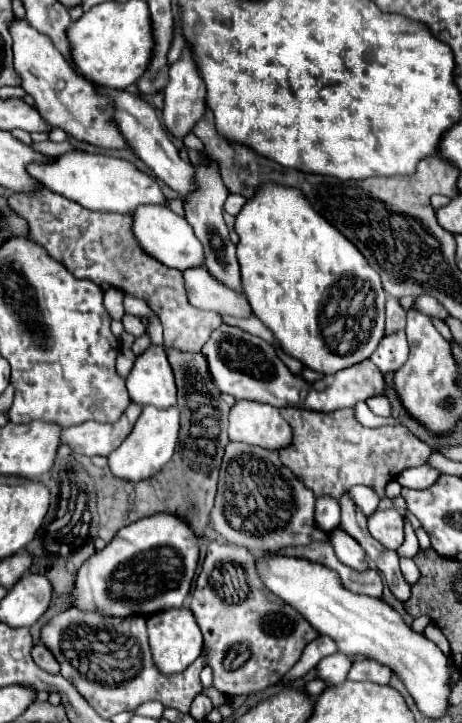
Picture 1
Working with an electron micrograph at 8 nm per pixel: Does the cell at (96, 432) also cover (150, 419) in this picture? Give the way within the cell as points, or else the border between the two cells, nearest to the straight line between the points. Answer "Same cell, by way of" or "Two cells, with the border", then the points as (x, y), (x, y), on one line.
Two cells, with the border (107, 456), (113, 453), (126, 440), (126, 437), (130, 435), (136, 421), (142, 414), (143, 408)

